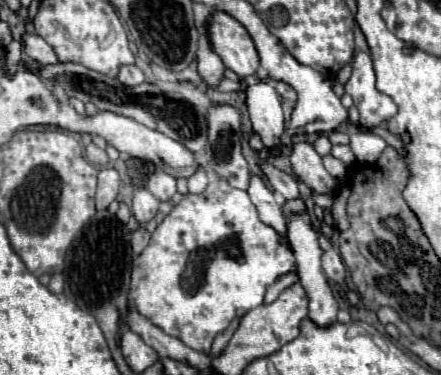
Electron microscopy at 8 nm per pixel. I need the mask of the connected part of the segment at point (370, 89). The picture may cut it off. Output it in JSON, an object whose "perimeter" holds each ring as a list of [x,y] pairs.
{"perimeter":[[[356,52],[352,64],[352,76],[346,82],[346,94],[352,96],[354,106],[360,112],[360,124],[366,128],[378,126],[396,114],[396,104],[386,94],[380,94],[374,86],[376,76],[372,60],[366,52]]]}

